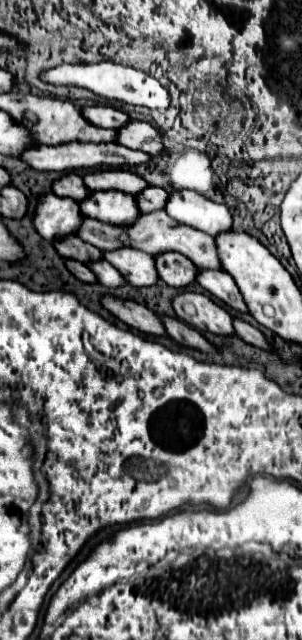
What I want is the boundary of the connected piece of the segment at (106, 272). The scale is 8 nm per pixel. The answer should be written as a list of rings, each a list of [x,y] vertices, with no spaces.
[[[106,260],[94,262],[94,266],[88,266],[88,268],[94,270],[94,274],[98,276],[100,284],[104,284],[106,288],[120,288],[120,286],[126,284],[124,276],[118,274],[118,270],[110,262],[106,262]]]

